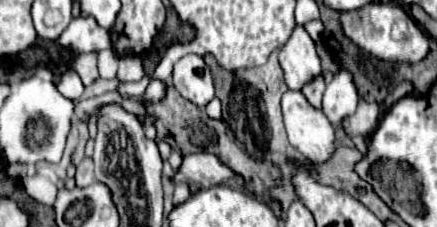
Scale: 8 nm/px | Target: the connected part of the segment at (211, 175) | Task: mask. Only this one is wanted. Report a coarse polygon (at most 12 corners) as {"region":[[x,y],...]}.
{"region":[[210,153],[184,155],[172,183],[212,187],[226,181],[244,187],[242,177]]}

